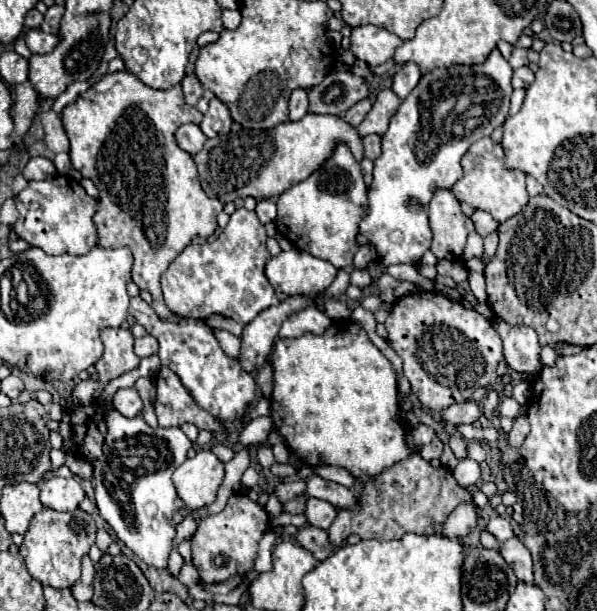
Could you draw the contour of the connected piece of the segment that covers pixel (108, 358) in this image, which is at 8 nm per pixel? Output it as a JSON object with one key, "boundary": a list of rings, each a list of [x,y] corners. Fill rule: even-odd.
{"boundary":[[[103,329],[101,341],[105,345],[103,357],[95,363],[97,379],[109,383],[111,379],[139,367],[139,357],[133,353],[133,335],[127,329]]]}

